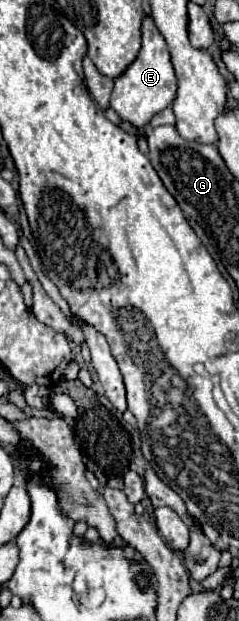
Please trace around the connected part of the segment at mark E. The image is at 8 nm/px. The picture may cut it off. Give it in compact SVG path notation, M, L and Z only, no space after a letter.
M145 17L141 25L139 55L131 63L131 67L127 67L127 71L115 79L115 89L111 95L111 109L115 109L123 117L123 121L129 121L135 127L145 127L153 115L157 115L159 111L163 111L165 107L173 103L175 93L177 93L177 79L175 79L171 59L169 59L167 43L163 35L159 35L153 19Z

